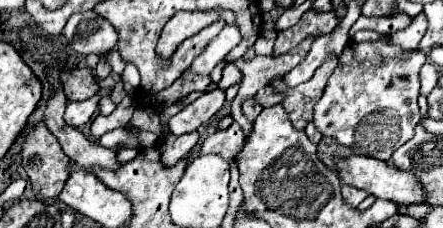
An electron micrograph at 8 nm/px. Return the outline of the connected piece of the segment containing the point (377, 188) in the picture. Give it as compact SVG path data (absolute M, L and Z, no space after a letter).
M351 155L349 159L337 159L337 171L343 183L353 185L357 189L367 191L369 195L375 195L377 199L387 199L397 205L413 205L413 203L425 203L425 191L419 185L419 179L411 175L411 171L401 171L395 165L389 165L387 161L375 159L375 157L363 157L363 155Z

